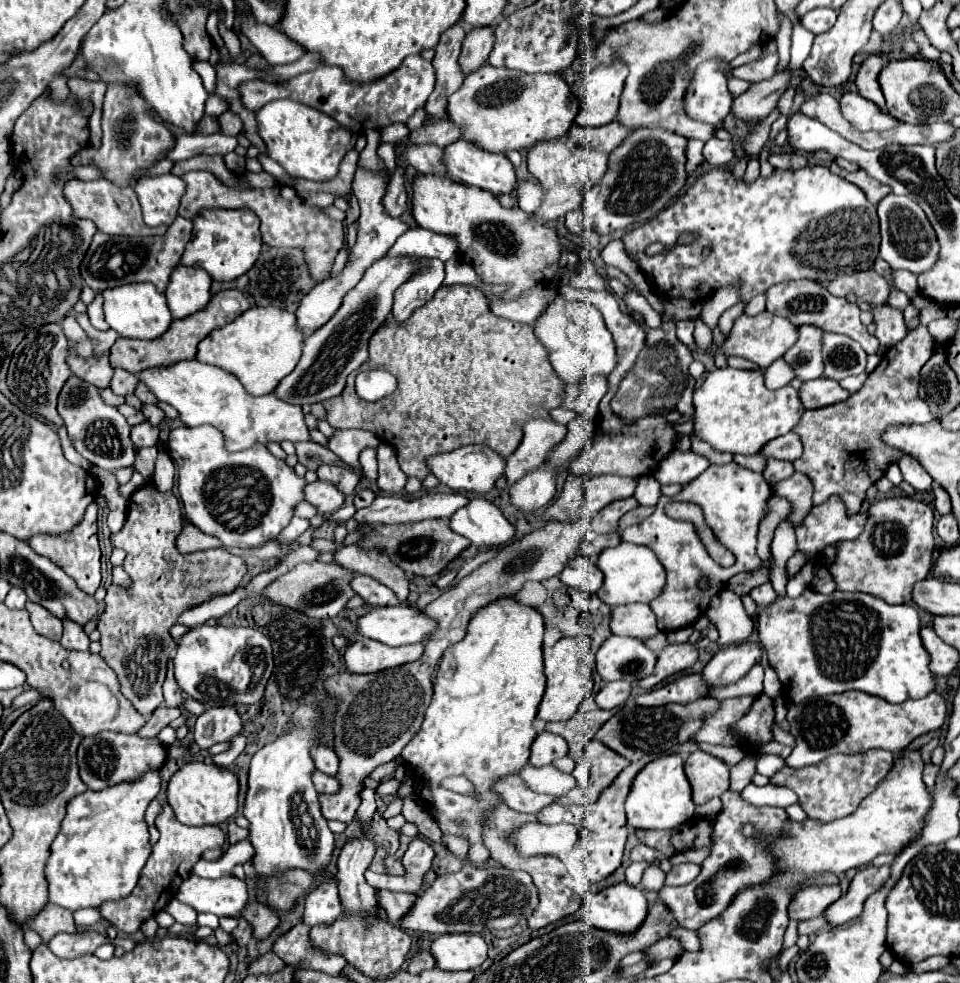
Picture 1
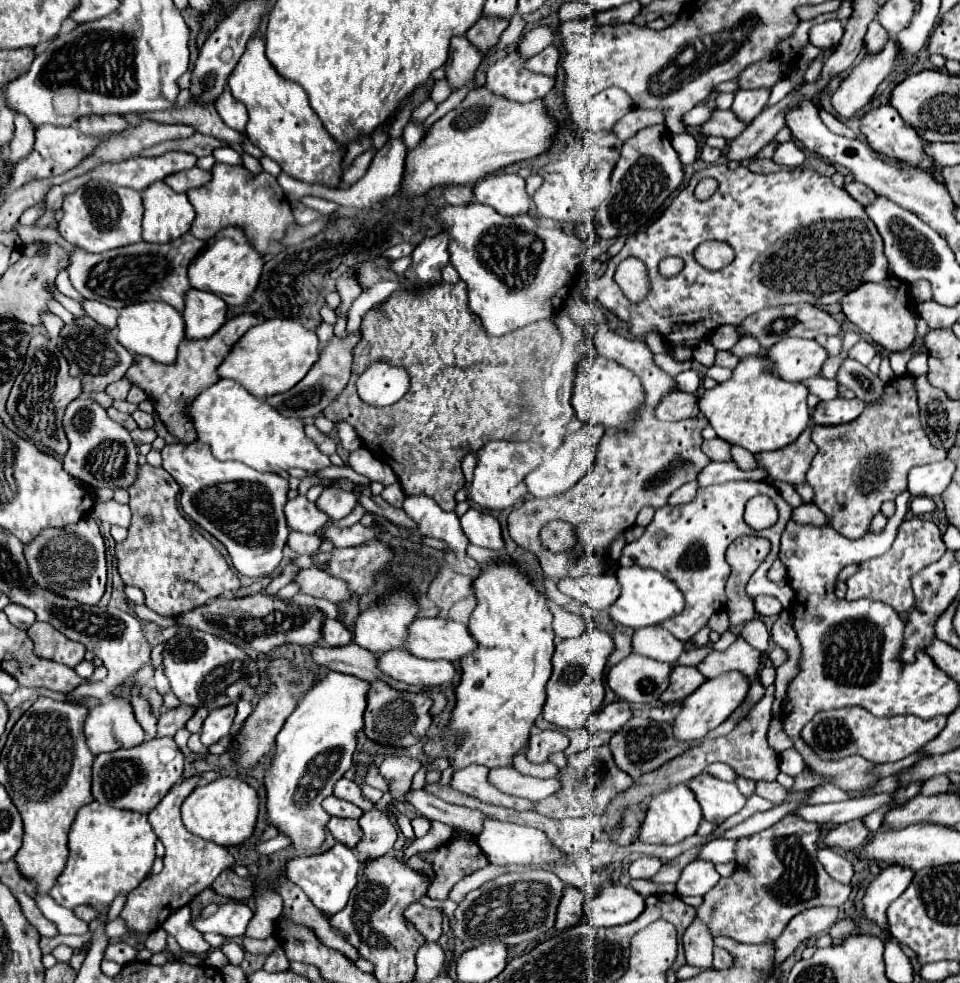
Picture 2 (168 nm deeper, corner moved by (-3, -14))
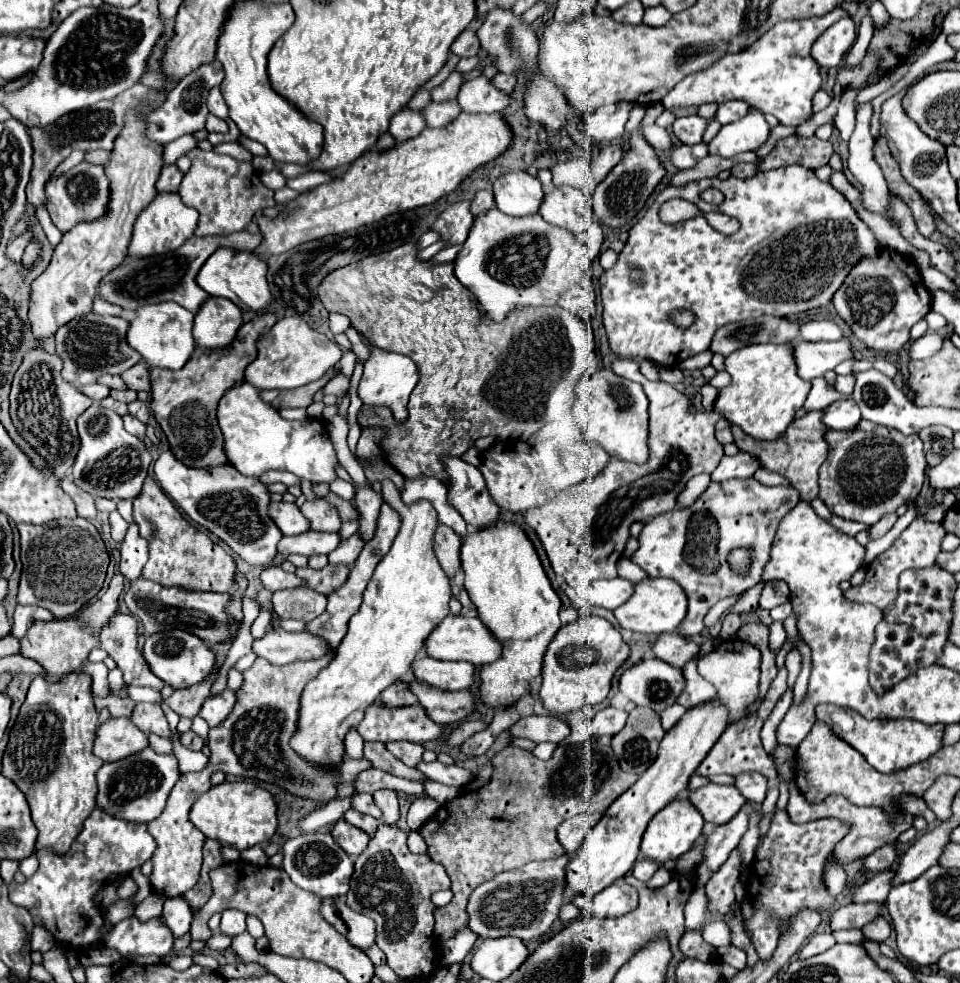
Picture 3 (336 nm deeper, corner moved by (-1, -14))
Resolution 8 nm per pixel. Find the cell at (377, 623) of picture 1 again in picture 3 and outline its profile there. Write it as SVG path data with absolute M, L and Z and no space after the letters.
M462 604L462 610L461 610L462 616L445 616L445 618L443 618L443 620L441 620L441 622L439 622L439 624L437 624L437 626L435 626L433 630L431 630L431 634L427 636L427 640L425 640L425 654L427 654L427 656L431 656L431 658L435 658L435 660L465 660L465 662L471 662L471 664L475 664L475 666L481 666L481 664L487 664L487 662L493 662L495 658L499 658L499 654L501 654L501 648L499 648L499 642L497 642L497 640L495 640L495 638L491 636L491 632L489 632L489 630L487 630L487 628L485 628L485 626L481 624L481 622L479 622L479 618L463 618L463 616L477 617L477 609L474 606L474 604L473 608L475 608L475 614L473 614L473 612L471 612L470 615L466 615L468 612L465 612L465 614L463 614L463 604Z

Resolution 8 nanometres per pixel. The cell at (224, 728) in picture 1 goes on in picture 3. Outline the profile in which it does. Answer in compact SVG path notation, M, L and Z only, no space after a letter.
M227 688L221 696L215 696L215 698L205 700L199 716L205 718L205 722L209 724L209 728L217 728L227 718L227 714L231 714L235 702L237 702L235 694Z

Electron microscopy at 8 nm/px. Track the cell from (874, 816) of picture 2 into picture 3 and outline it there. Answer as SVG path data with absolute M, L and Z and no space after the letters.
M785 810L773 816L769 832L761 838L755 850L755 860L751 864L755 876L749 878L747 888L753 916L745 922L745 932L749 934L761 960L771 958L771 954L775 952L781 934L779 924L783 920L791 918L797 910L803 908L817 912L827 912L833 908L835 896L829 894L823 882L823 866L839 844L839 838L847 836L847 830L851 830L851 824L837 818L821 818L807 824L795 824L789 820L789 814Z

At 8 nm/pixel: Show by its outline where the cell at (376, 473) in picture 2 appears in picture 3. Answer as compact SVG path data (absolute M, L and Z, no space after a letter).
M383 480L381 484L383 484L383 500L391 502L391 506L401 514L399 536L395 538L389 554L375 568L365 588L363 604L359 612L349 620L349 632L339 644L337 654L333 656L329 666L305 686L301 694L297 730L291 736L291 748L311 766L319 766L325 770L337 770L343 764L345 736L349 734L349 730L361 724L367 706L371 706L387 686L391 686L395 680L409 676L409 664L423 650L423 642L427 634L433 630L433 626L439 620L443 620L449 614L449 598L451 598L449 578L439 566L433 552L433 532L437 526L435 510L431 510L431 504L427 502L405 506L391 480Z

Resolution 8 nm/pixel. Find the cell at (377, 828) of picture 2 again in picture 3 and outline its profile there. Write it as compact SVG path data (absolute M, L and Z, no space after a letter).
M379 790L373 794L377 808L383 812L381 816L381 824L389 824L395 826L399 820L399 804L397 804L397 794L393 790Z

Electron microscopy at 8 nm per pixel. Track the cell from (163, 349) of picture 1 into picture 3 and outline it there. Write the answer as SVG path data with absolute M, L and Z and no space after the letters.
M265 312L261 316L255 316L247 324L243 324L237 330L235 340L217 350L209 348L197 348L193 352L193 358L183 366L183 370L159 370L149 368L149 380L151 380L151 410L155 414L155 420L159 422L161 430L165 432L171 452L187 466L213 466L219 462L227 462L223 458L223 436L219 436L219 426L215 426L215 408L217 400L225 390L239 384L243 380L243 370L249 362L255 360L257 338L269 330L277 322L275 314Z

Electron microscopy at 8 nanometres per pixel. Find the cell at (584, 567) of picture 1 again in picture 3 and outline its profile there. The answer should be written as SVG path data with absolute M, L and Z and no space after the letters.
M613 578L613 580L595 580L589 582L583 588L577 588L577 596L587 600L591 606L601 606L607 610L615 610L617 606L621 606L629 596L631 596L631 586L633 582L623 578Z

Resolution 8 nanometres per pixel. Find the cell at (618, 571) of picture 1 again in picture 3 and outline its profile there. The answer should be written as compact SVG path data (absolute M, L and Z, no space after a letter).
M645 578L635 582L631 598L613 610L617 622L625 630L643 632L643 634L661 634L661 632L677 632L681 618L687 614L687 598L683 588L675 580L667 578Z

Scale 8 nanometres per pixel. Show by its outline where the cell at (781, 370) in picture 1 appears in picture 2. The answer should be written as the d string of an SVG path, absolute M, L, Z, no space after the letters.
M823 376L817 378L809 378L803 382L811 394L815 394L819 400L831 400L839 396L839 384L835 380L827 380Z

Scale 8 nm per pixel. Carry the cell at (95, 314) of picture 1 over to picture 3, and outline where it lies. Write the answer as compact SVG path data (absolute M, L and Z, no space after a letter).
M95 298L95 302L93 302L93 312L101 314L101 316L121 316L121 310L123 308L111 306L109 302L103 302L101 298Z

